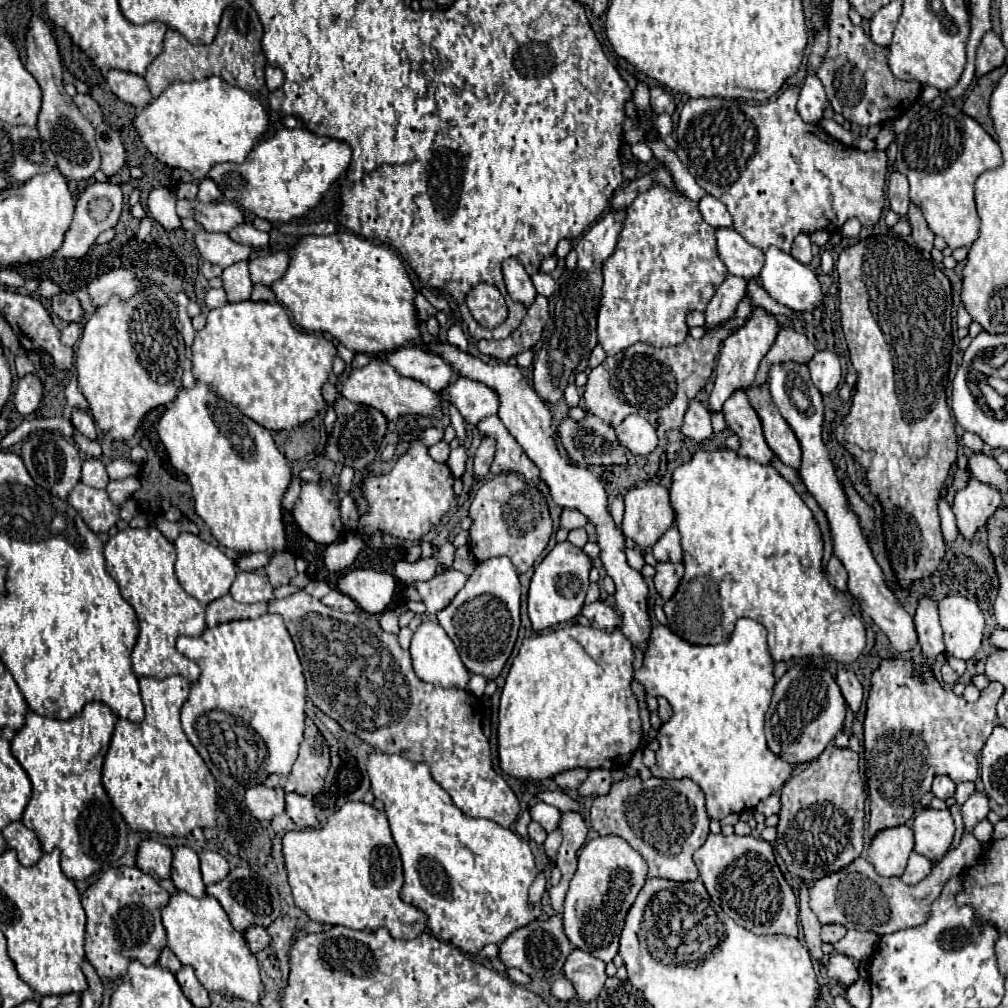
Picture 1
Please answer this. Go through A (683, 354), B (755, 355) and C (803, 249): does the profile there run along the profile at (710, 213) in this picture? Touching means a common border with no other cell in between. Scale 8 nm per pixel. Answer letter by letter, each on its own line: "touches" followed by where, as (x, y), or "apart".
A: apart
B: apart
C: apart

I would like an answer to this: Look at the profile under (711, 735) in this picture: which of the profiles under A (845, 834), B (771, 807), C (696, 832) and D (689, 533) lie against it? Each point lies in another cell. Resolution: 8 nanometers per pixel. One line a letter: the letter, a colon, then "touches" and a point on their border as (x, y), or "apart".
A: touches (785, 783)
B: touches (764, 798)
C: touches (693, 782)
D: touches (729, 635)

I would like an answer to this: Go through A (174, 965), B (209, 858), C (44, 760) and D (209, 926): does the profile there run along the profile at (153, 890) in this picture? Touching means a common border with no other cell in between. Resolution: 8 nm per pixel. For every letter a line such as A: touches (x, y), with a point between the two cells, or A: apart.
A: touches (160, 953)
B: apart
C: touches (110, 868)
D: touches (161, 919)

